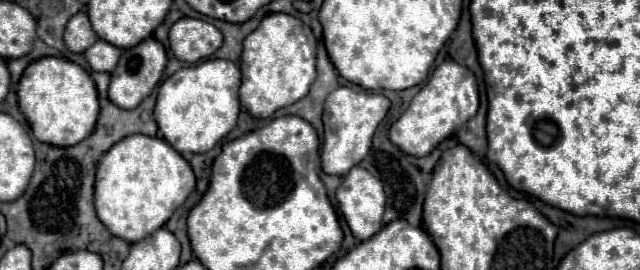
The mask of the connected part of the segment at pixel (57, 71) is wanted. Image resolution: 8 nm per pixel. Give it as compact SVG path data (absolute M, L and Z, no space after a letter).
M56 56L40 58L24 70L18 82L18 106L40 142L62 148L82 142L98 120L98 92L94 80L82 66Z

